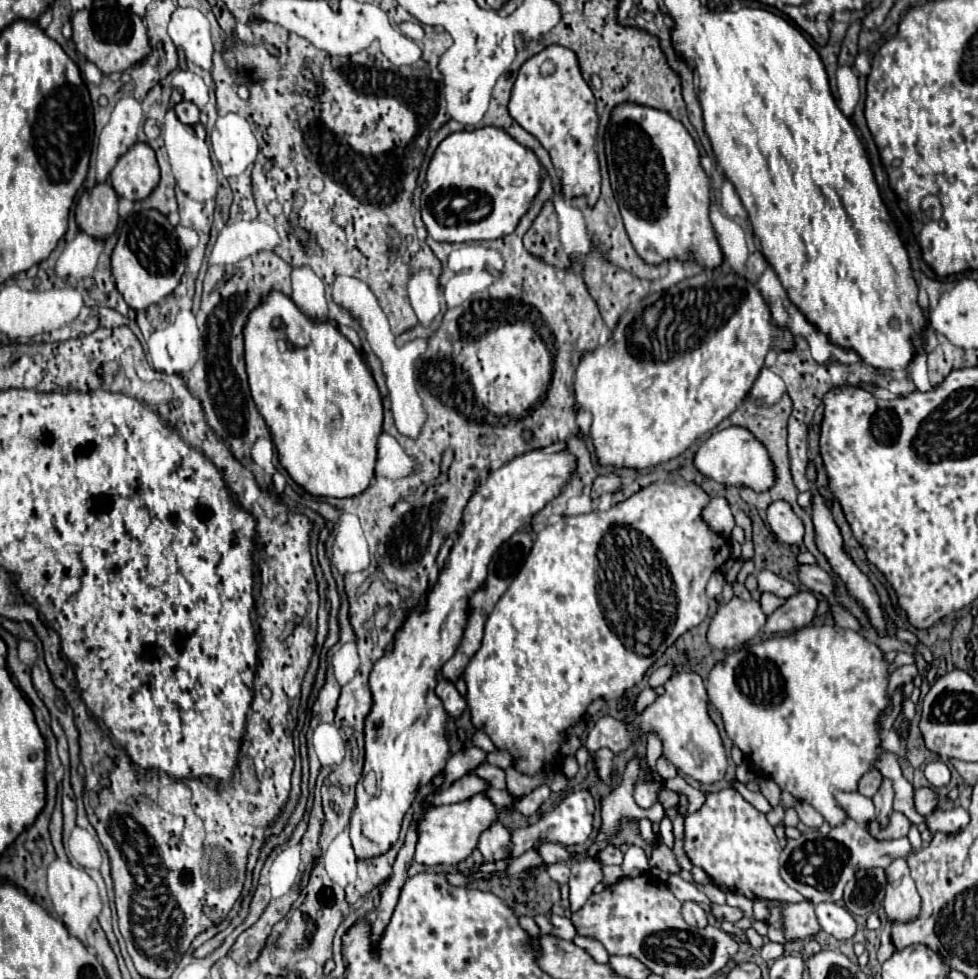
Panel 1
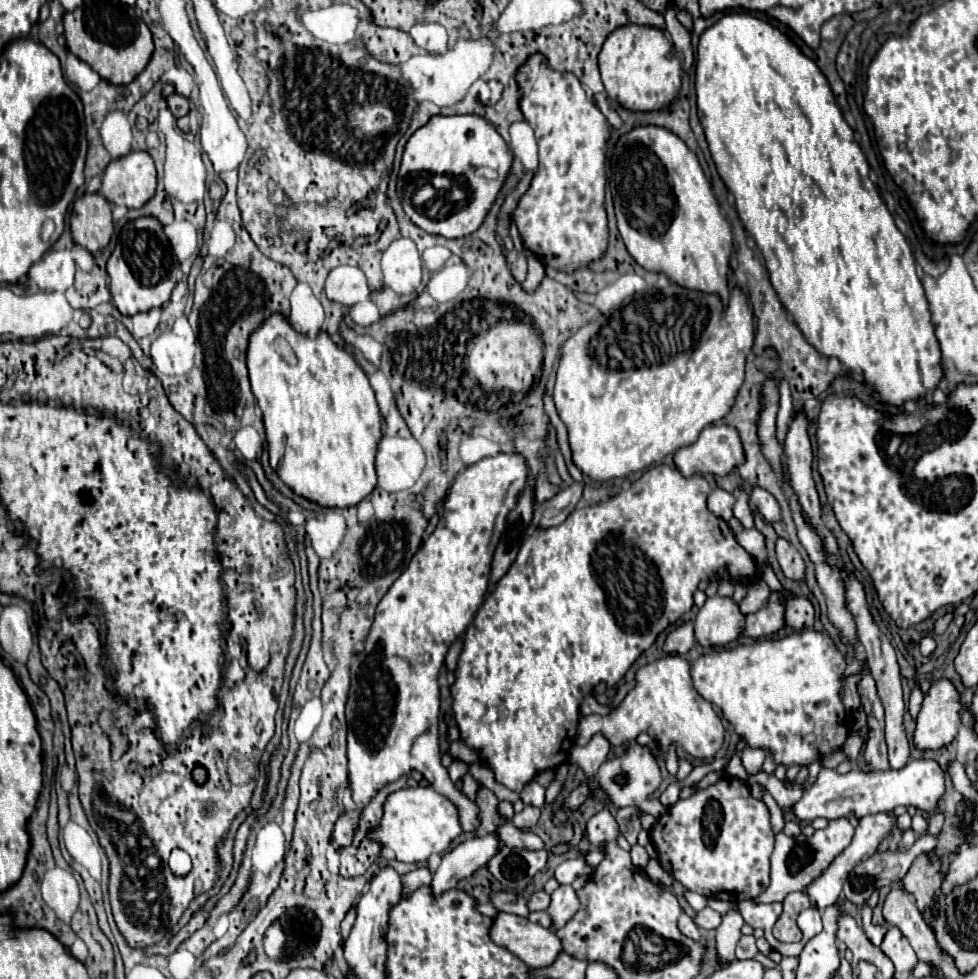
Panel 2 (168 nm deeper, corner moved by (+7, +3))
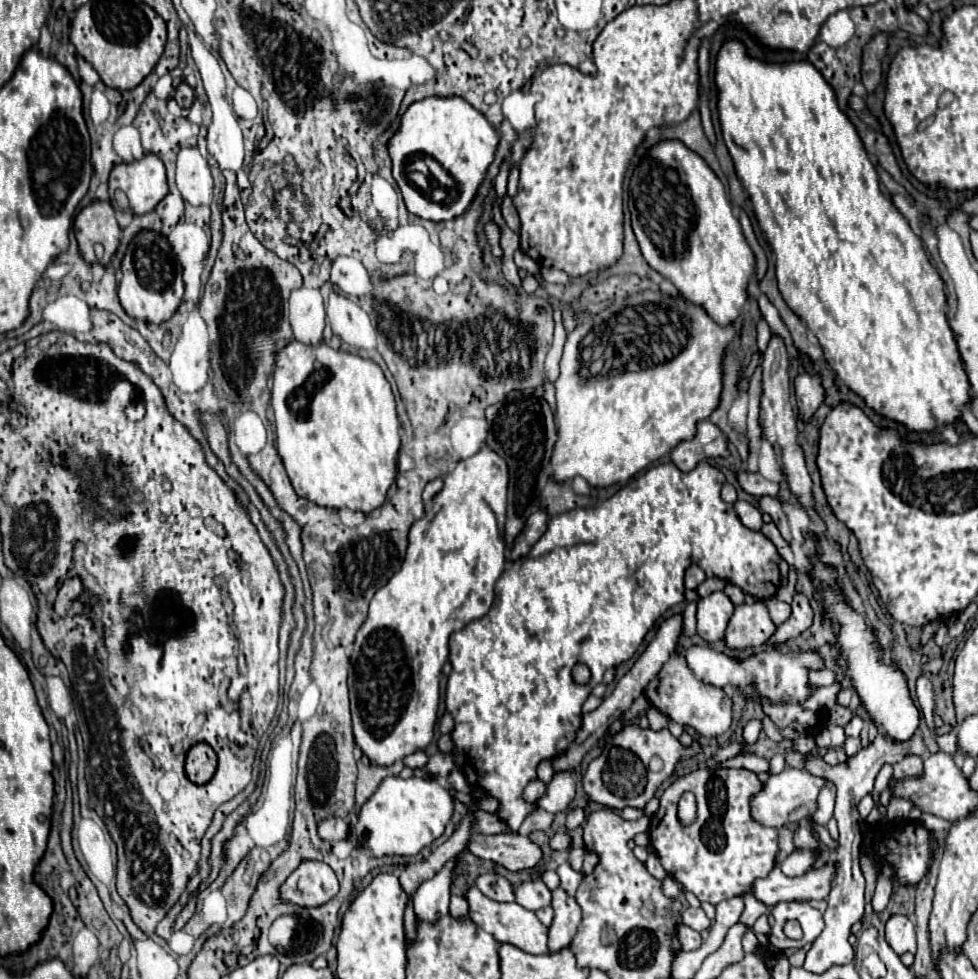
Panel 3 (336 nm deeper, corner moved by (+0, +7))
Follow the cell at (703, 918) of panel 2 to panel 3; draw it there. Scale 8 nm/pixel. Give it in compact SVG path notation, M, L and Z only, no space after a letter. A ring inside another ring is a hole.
M696 908L682 910L678 922L690 926L690 928L696 930L696 932L702 932L702 930L708 930L708 928L710 928L710 918L704 914L702 908L698 908L698 910L696 910Z

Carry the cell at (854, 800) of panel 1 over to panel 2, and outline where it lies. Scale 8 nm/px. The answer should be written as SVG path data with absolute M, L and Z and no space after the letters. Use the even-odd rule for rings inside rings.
M909 760L899 770L869 772L869 774L861 772L859 768L851 770L849 774L839 774L829 768L821 768L815 784L809 790L805 790L803 798L793 806L793 814L799 820L813 822L817 816L835 820L855 814L855 818L859 818L875 812L887 812L893 810L895 806L915 806L919 810L935 810L943 792L945 792L943 770L933 760Z

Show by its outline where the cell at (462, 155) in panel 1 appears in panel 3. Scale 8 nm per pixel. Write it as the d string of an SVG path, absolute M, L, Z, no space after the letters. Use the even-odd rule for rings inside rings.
M428 96L412 102L400 118L400 128L388 140L388 154L392 158L392 174L398 182L408 212L426 220L452 220L468 208L484 172L494 160L498 134L494 126L460 96ZM418 160L436 160L448 176L456 182L454 188L432 188L428 166L418 166Z

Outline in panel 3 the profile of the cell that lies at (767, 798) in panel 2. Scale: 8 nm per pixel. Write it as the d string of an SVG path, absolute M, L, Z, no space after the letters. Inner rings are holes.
M780 828L778 834L780 834L780 842L778 842L780 850L778 850L776 860L782 862L786 856L790 856L794 852L794 842L792 842L792 832L788 828Z

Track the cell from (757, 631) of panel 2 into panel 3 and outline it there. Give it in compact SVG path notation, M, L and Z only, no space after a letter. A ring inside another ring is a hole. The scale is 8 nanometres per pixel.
M762 602L754 604L742 604L734 610L724 642L732 650L746 650L746 648L756 648L762 646L772 634L776 626L768 616L768 610Z

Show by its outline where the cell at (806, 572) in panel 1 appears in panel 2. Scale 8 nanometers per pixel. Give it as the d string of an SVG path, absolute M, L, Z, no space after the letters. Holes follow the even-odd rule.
M779 538L777 546L775 546L775 552L777 552L779 566L781 566L781 570L787 578L805 580L805 562L803 562L801 554L787 540Z

